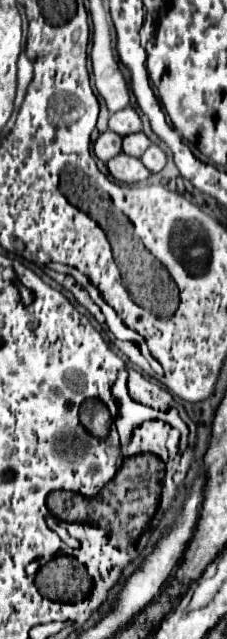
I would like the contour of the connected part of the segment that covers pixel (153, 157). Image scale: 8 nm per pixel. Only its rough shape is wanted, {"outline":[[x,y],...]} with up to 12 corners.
{"outline":[[157,144],[141,156],[151,172],[163,170],[167,156]]}

